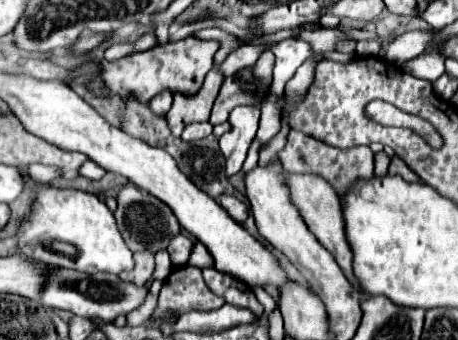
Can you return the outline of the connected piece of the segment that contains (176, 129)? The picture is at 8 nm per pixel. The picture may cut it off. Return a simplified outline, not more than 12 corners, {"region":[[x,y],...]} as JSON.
{"region":[[218,67],[210,69],[194,95],[174,93],[166,113],[168,127],[180,137],[190,123],[208,121],[222,85]]}

